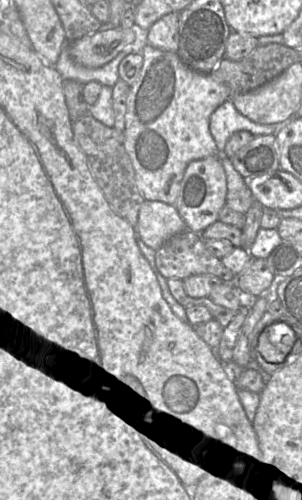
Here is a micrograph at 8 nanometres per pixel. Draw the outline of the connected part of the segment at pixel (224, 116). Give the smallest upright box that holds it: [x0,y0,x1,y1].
[210,98,286,152]

